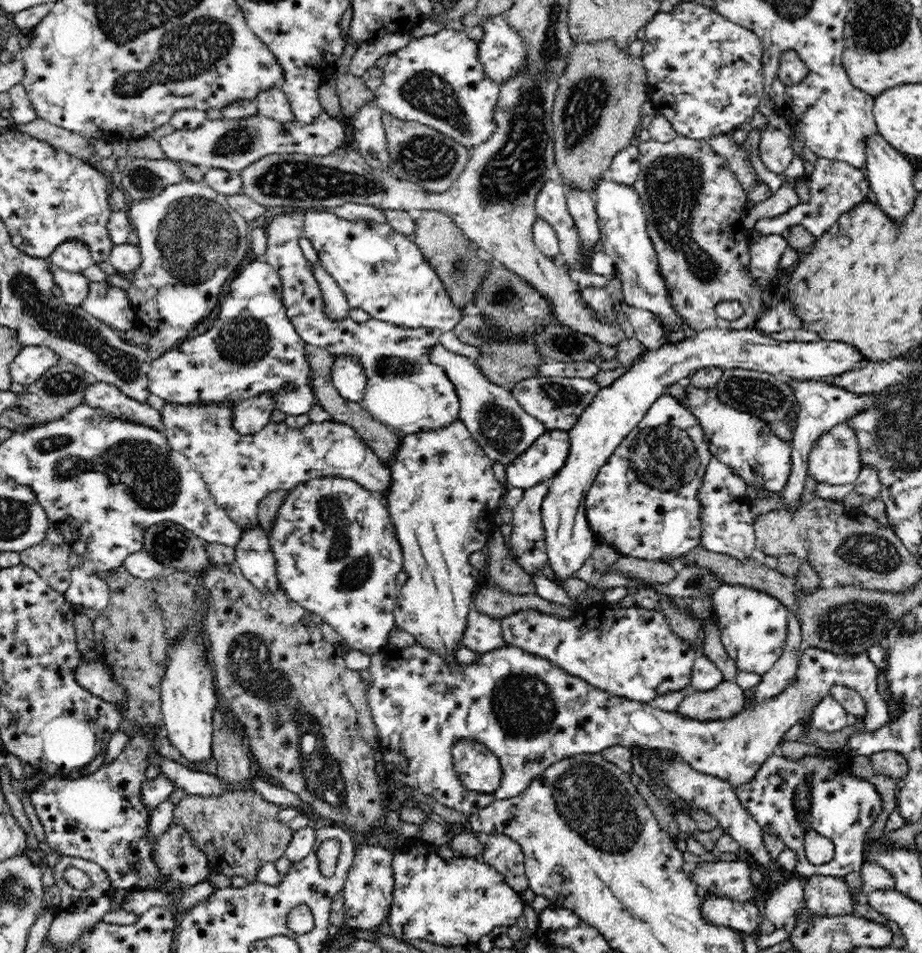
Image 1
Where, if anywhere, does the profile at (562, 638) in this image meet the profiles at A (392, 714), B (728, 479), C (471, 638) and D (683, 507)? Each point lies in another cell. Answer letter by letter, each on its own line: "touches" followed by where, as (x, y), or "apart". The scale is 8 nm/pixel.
A: touches (576, 675)
B: apart
C: touches (502, 632)
D: apart

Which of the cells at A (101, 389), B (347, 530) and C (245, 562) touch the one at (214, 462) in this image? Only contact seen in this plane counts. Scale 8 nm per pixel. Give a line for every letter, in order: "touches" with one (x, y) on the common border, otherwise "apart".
A: touches (160, 422)
B: touches (339, 476)
C: touches (249, 526)

